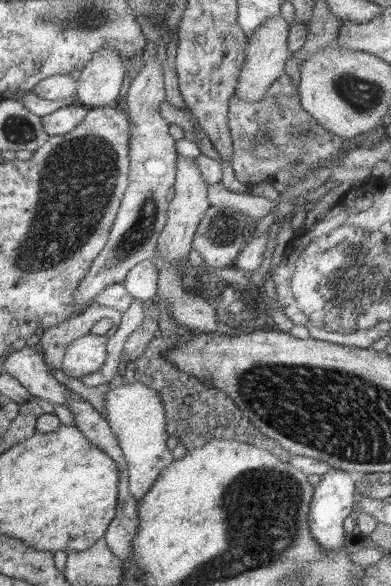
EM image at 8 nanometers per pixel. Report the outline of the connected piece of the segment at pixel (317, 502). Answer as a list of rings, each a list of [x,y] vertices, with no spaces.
[[[331,467],[329,471],[321,475],[318,484],[314,485],[309,506],[309,527],[315,541],[318,541],[324,550],[337,551],[352,539],[346,535],[343,522],[347,516],[354,516],[356,513],[355,503],[359,495],[355,492],[355,483],[349,472]]]

